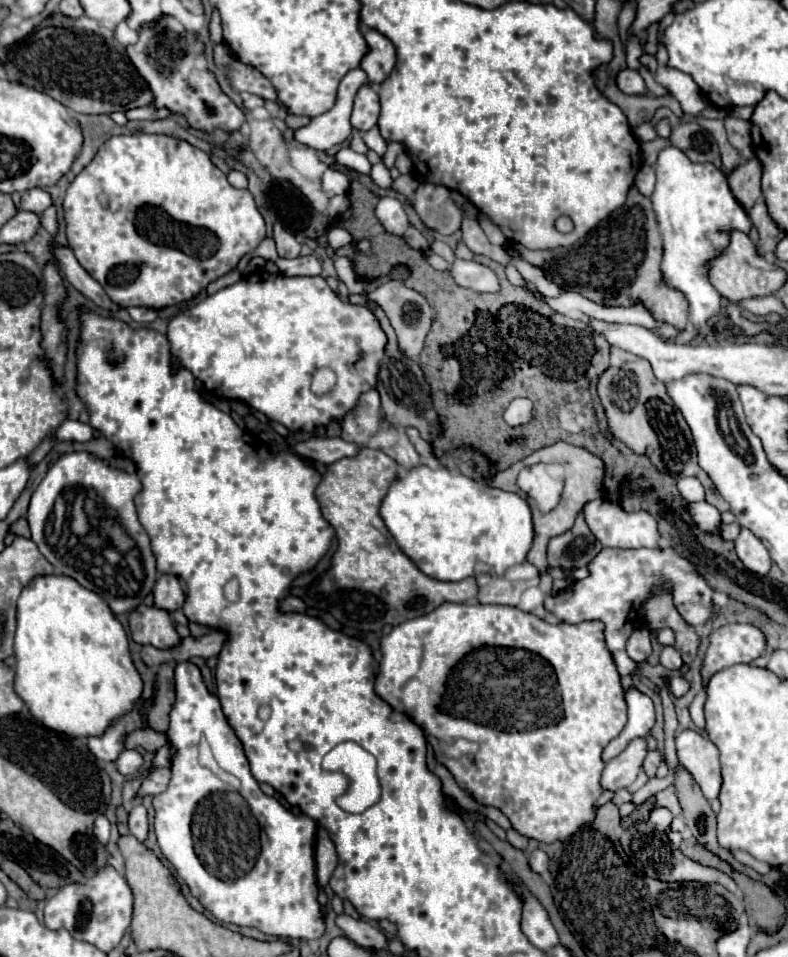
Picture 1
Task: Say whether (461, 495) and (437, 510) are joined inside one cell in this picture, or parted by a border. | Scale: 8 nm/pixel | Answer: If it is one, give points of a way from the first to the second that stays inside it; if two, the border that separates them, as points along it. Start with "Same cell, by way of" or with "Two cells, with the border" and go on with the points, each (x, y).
Same cell, by way of (447, 498)

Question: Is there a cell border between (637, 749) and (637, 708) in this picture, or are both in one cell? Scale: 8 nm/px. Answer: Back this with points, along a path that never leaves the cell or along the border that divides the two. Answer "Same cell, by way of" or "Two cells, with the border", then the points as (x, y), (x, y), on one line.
Two cells, with the border (605, 763), (619, 756), (634, 738), (646, 737)

